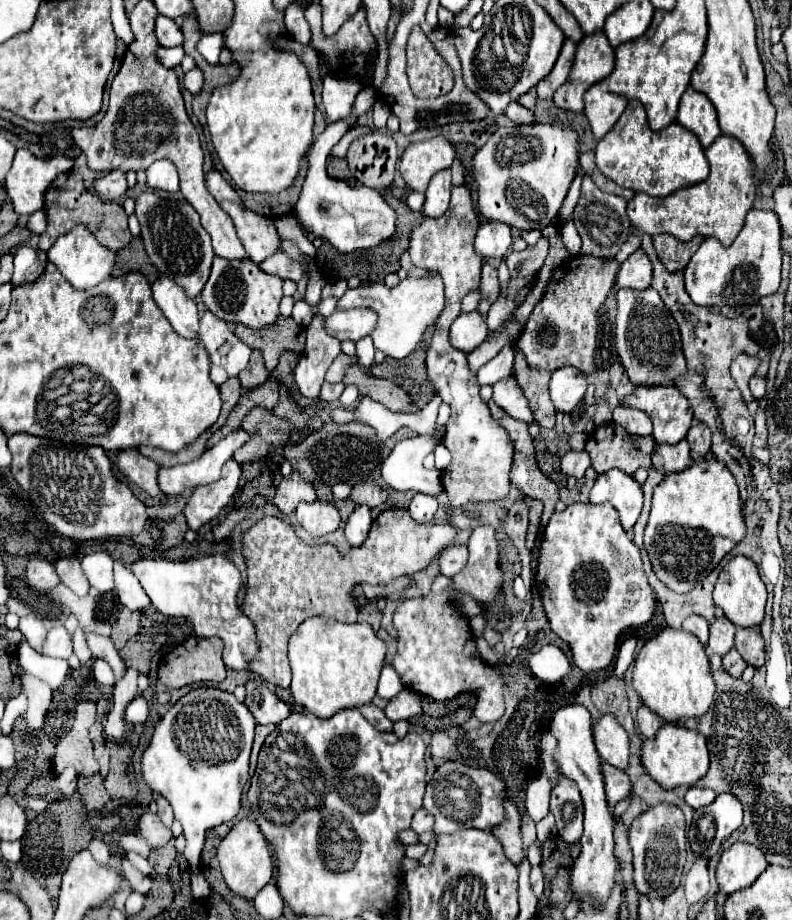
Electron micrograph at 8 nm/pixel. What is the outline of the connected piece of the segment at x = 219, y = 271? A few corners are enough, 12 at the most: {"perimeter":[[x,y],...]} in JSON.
{"perimeter":[[214,256],[204,306],[224,322],[274,324],[282,280]]}

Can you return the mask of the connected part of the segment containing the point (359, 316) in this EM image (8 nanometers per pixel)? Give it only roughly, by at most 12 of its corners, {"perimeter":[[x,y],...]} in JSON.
{"perimeter":[[370,308],[334,310],[326,330],[358,342],[372,334],[378,314]]}

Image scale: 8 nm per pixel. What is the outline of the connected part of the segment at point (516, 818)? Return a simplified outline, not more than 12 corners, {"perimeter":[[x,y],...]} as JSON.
{"perimeter":[[504,798],[504,820],[492,828],[506,856],[520,864],[520,812]]}

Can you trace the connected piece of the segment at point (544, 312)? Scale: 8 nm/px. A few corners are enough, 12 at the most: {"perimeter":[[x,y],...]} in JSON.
{"perimeter":[[570,256],[518,340],[534,370],[596,372],[618,262]]}

